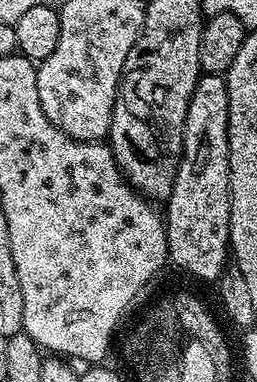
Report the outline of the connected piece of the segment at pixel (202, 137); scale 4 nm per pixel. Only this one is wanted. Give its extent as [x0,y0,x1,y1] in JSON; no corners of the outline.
[165,74,231,282]

